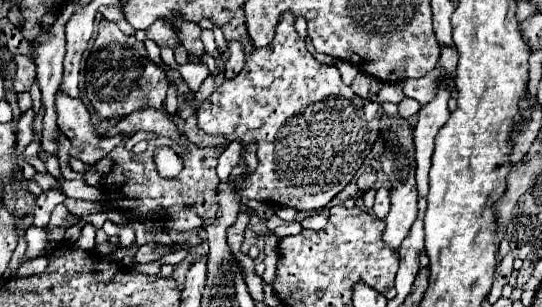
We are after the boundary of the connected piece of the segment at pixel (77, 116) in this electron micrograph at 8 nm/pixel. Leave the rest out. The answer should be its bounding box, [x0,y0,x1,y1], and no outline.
[55,92,125,166]

